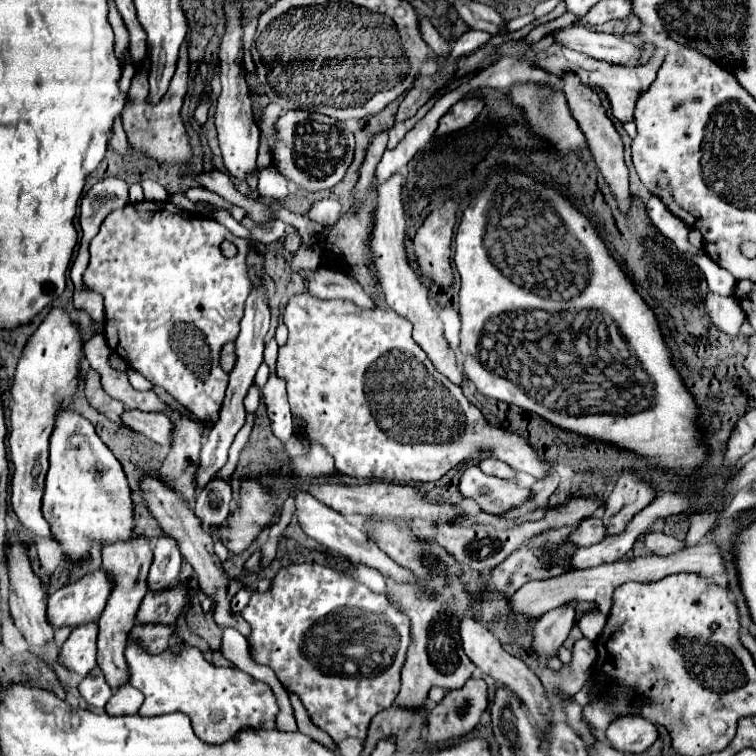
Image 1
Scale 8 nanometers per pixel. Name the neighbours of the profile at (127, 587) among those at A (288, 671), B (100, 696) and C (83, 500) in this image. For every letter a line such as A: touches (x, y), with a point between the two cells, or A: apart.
A: apart
B: touches (104, 677)
C: touches (116, 541)

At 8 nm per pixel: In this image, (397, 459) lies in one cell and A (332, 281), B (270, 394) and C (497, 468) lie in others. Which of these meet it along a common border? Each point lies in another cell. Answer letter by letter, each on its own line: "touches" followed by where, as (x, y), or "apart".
A: touches (342, 300)
B: touches (285, 382)
C: touches (505, 462)

